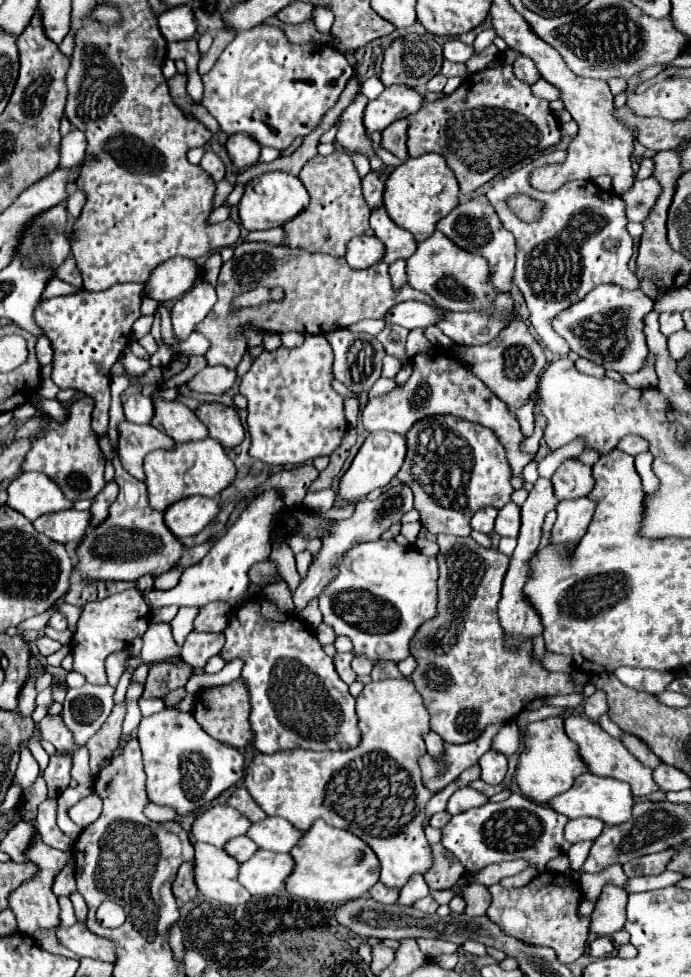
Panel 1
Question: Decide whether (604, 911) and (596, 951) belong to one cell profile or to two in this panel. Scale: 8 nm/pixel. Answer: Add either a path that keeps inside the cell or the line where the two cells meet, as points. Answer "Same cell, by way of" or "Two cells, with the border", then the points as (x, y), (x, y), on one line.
Two cells, with the border (595, 937), (607, 936), (612, 938)

